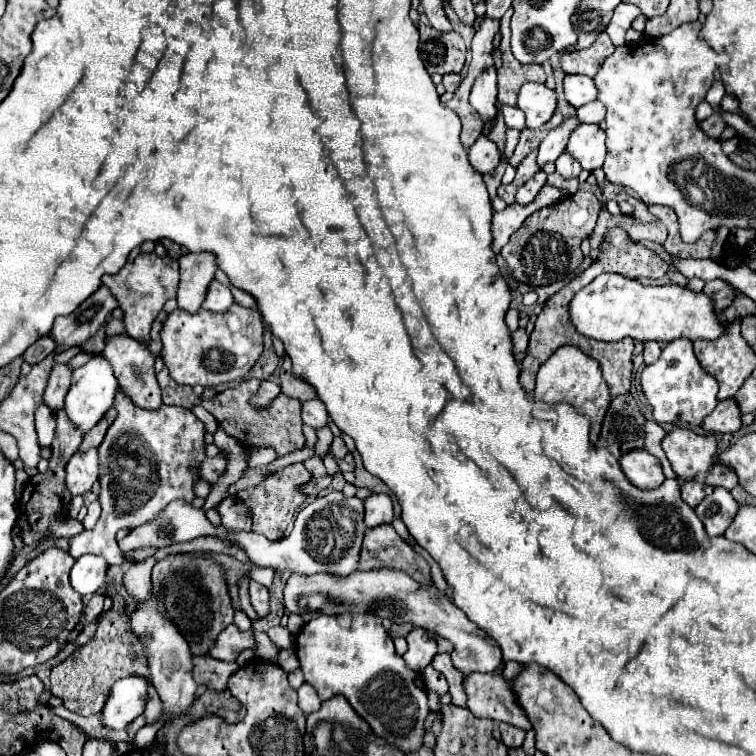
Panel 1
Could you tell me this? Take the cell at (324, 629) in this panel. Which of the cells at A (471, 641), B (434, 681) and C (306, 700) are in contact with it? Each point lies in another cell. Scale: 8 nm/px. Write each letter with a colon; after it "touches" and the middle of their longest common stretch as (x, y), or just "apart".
A: touches (369, 612)
B: touches (423, 681)
C: touches (315, 690)

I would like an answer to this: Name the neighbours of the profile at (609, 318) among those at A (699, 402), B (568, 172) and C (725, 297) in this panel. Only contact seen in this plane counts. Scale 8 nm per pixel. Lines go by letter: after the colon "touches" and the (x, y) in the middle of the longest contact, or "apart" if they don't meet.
A: touches (680, 338)
B: apart
C: touches (712, 301)

